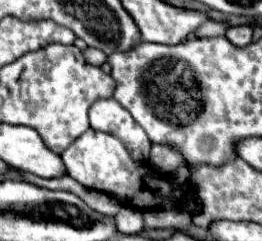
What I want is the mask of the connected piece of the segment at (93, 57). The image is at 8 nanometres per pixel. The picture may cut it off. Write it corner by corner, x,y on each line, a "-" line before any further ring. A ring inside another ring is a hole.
84,49
82,51
84,53
84,59
86,59
86,63
90,63
90,65
96,65
96,67
100,67
104,61
106,61
106,55
102,53
102,51
98,51
98,49

